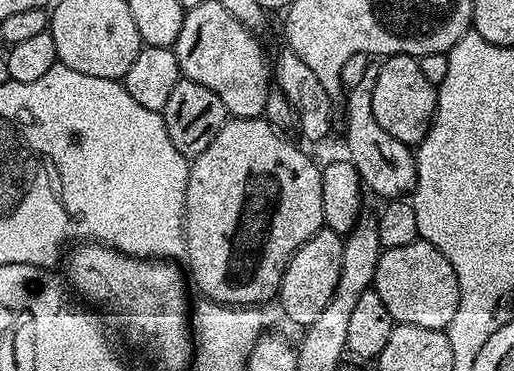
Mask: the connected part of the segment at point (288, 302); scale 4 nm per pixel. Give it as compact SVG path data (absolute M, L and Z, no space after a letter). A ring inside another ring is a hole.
M323 226L288 261L288 269L284 269L284 277L280 281L277 302L282 302L282 311L294 323L299 323L302 329L310 327L316 317L320 317L320 312L332 301L332 295L336 293L336 285L340 285L341 266L344 265L344 239L343 236L337 235L331 227Z

